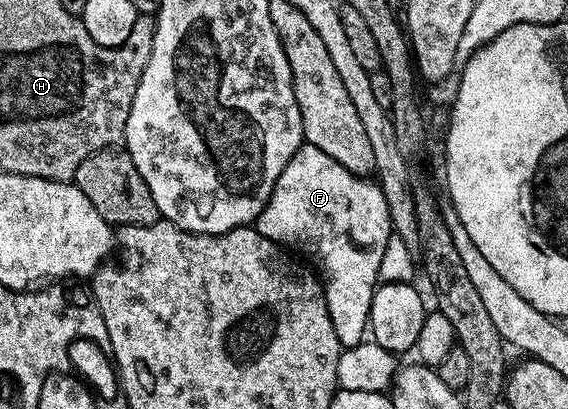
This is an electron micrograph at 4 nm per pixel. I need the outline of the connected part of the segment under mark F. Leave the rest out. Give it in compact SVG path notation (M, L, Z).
M303 142L292 161L284 165L284 173L280 173L264 209L258 215L256 226L261 235L279 247L311 259L309 262L316 268L326 292L332 329L336 329L336 337L343 348L363 342L368 335L370 302L380 283L380 261L384 258L384 248L388 246L392 234L388 203L379 184L373 178L353 175L344 169L344 165L340 165L340 161L332 161L324 149L316 149L312 144Z

